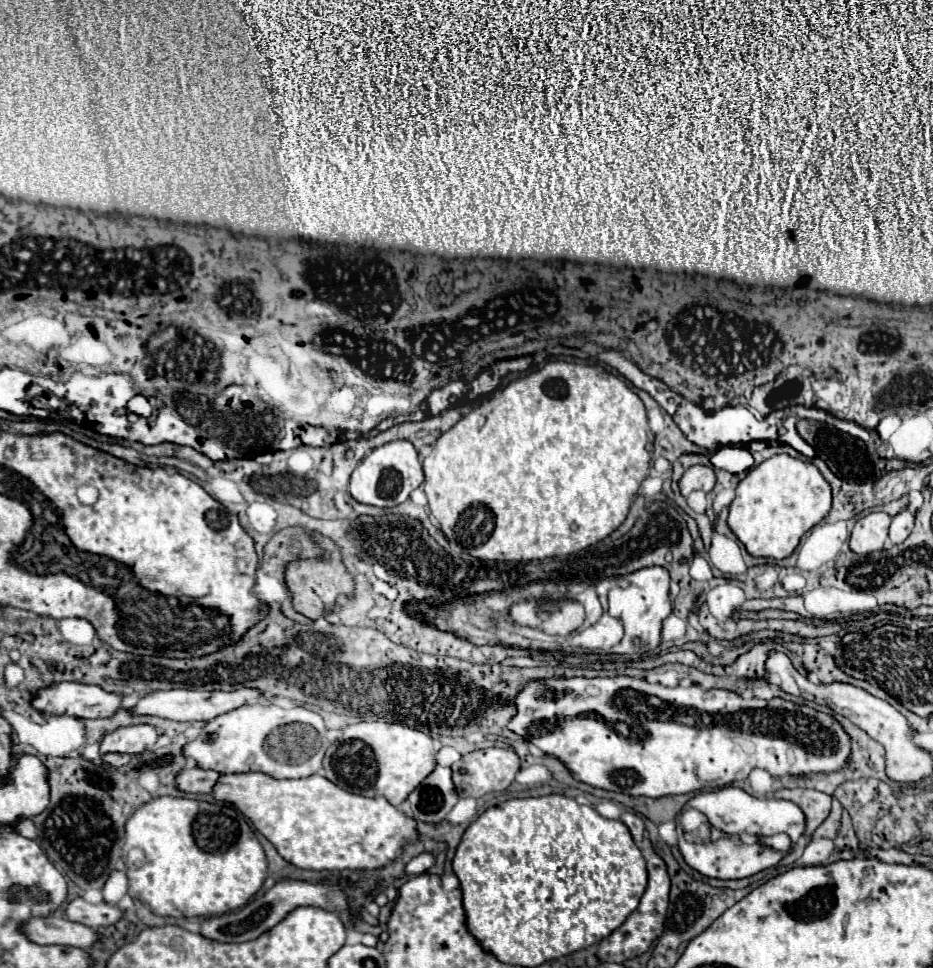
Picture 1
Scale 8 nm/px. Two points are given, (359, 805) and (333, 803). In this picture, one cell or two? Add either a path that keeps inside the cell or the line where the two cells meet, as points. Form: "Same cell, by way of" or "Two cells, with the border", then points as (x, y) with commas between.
Same cell, by way of (346, 800)

